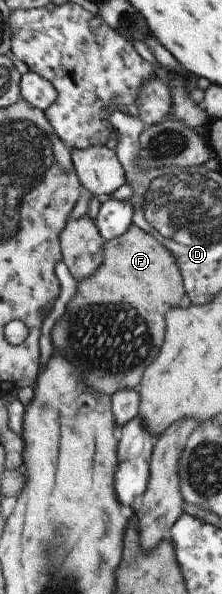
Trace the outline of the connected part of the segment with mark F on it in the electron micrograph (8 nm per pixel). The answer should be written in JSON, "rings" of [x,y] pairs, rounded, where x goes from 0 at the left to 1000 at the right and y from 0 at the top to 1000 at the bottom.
{"rings":[[[595,377],[554,396],[468,407],[464,443],[437,451],[437,460],[419,466],[396,466],[374,476],[351,475],[347,497],[302,517],[311,530],[284,530],[266,537],[266,544],[230,561],[239,567],[230,574],[356,621],[392,648],[410,648],[455,662],[500,665],[536,655],[631,648],[644,628],[725,591],[748,554],[748,527],[779,517],[829,519],[851,512],[856,503],[833,490],[815,455],[788,431],[689,396]]]}

